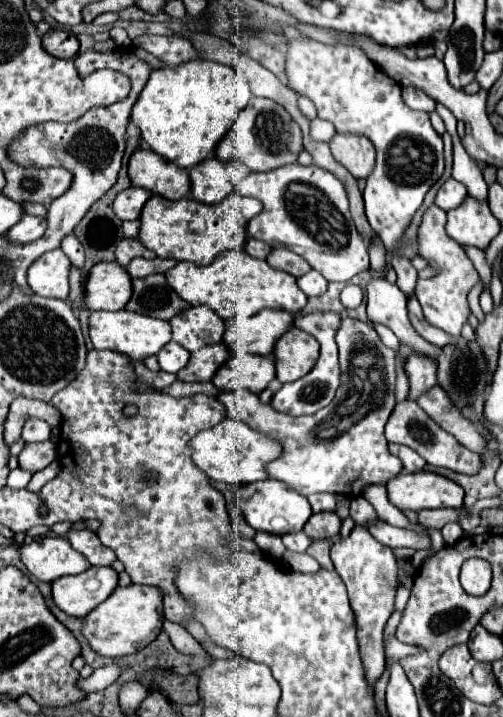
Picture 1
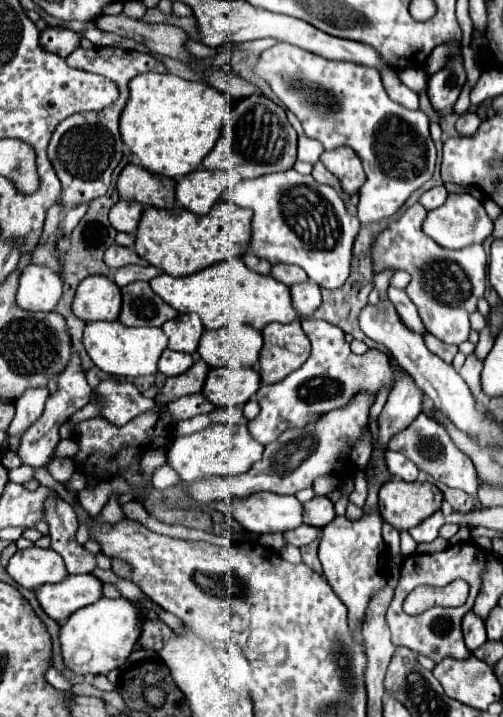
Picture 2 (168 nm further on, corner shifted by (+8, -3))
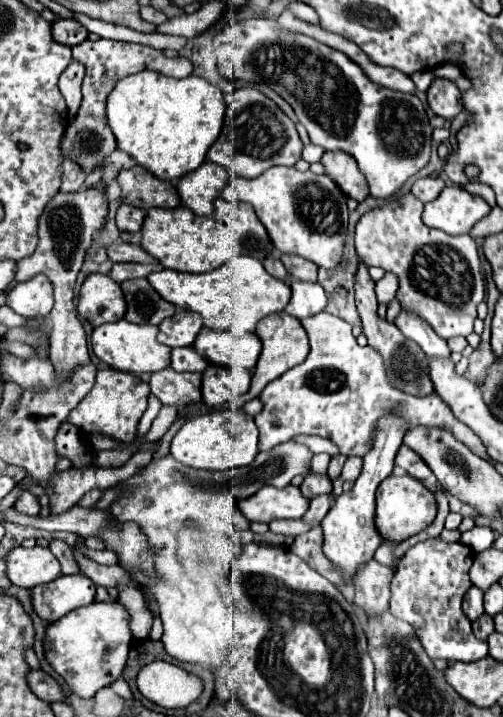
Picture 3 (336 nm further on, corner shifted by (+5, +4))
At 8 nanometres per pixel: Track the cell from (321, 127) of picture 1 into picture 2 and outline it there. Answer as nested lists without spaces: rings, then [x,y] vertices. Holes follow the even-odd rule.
[[[299,136],[299,150],[297,150],[299,160],[315,164],[323,154],[323,150],[325,150],[323,144],[319,144],[317,140],[309,140],[309,136]]]

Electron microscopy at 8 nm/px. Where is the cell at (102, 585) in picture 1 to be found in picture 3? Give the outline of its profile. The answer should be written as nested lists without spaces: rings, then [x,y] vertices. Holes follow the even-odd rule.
[[[62,575],[46,585],[32,589],[32,607],[42,621],[58,621],[72,609],[90,605],[96,595],[96,585],[86,575]]]

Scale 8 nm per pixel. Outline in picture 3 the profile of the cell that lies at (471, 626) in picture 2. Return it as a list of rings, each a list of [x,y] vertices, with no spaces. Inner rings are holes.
[[[472,585],[468,589],[468,593],[464,595],[464,613],[468,615],[470,621],[478,619],[482,613],[484,613],[484,607],[482,607],[482,595],[480,589],[476,589],[476,585]]]

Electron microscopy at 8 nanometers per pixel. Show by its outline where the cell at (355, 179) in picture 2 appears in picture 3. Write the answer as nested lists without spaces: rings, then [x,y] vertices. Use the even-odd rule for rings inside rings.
[[[324,153],[322,161],[324,171],[332,181],[340,187],[346,197],[356,201],[364,201],[368,197],[368,183],[366,177],[360,173],[356,161],[348,153]]]

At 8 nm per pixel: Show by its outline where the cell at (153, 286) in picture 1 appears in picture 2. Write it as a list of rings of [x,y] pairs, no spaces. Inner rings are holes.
[[[133,282],[121,288],[123,308],[119,322],[125,326],[163,326],[177,316],[177,310],[151,290],[149,282]]]

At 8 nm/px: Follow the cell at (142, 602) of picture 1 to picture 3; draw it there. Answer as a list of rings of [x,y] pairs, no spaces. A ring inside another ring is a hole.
[[[92,603],[92,605],[86,605],[86,607],[74,609],[66,617],[62,617],[56,623],[50,623],[46,627],[46,635],[44,635],[46,661],[68,683],[68,687],[70,687],[70,691],[74,695],[78,695],[82,699],[90,699],[100,689],[112,685],[116,679],[122,677],[124,665],[128,661],[130,641],[132,641],[132,633],[130,633],[130,627],[128,627],[128,619],[130,619],[130,615],[124,609],[124,605],[120,605],[120,603]]]

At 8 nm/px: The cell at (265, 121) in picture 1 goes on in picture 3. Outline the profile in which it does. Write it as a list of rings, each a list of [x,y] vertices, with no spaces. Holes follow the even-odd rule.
[[[252,87],[234,91],[234,101],[226,109],[220,137],[208,149],[208,159],[230,169],[238,177],[258,177],[274,165],[294,165],[302,155],[302,141],[294,123],[278,109],[278,105]]]

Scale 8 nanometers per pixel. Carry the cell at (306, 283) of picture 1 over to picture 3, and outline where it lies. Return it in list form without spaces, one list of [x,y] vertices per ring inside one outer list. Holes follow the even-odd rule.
[[[294,279],[290,283],[290,289],[292,289],[292,297],[284,309],[288,315],[296,319],[304,319],[324,311],[328,301],[326,301],[324,289],[318,283],[306,283],[306,281]]]

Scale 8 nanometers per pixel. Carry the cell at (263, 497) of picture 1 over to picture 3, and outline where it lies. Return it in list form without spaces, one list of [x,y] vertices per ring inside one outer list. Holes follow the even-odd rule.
[[[294,485],[282,489],[262,487],[252,497],[240,501],[238,507],[248,521],[270,523],[274,519],[300,519],[308,511],[308,499]]]

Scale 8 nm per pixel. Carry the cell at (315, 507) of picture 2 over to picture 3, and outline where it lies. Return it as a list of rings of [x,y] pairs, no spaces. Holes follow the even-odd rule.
[[[310,471],[304,477],[304,481],[300,485],[300,491],[308,499],[312,499],[316,495],[322,495],[322,493],[332,493],[332,481],[330,481],[330,477],[326,473],[314,473],[314,471]]]

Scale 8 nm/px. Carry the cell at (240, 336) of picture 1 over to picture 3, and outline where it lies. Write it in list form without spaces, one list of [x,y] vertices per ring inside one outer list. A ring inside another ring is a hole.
[[[204,327],[194,341],[194,349],[208,363],[236,365],[252,371],[262,351],[262,343],[256,333],[232,333]]]

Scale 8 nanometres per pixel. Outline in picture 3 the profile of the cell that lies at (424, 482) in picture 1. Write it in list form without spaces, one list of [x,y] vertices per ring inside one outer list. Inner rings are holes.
[[[386,477],[386,481],[376,491],[376,531],[382,541],[390,541],[394,545],[404,539],[426,529],[436,517],[436,501],[434,495],[414,477]]]

